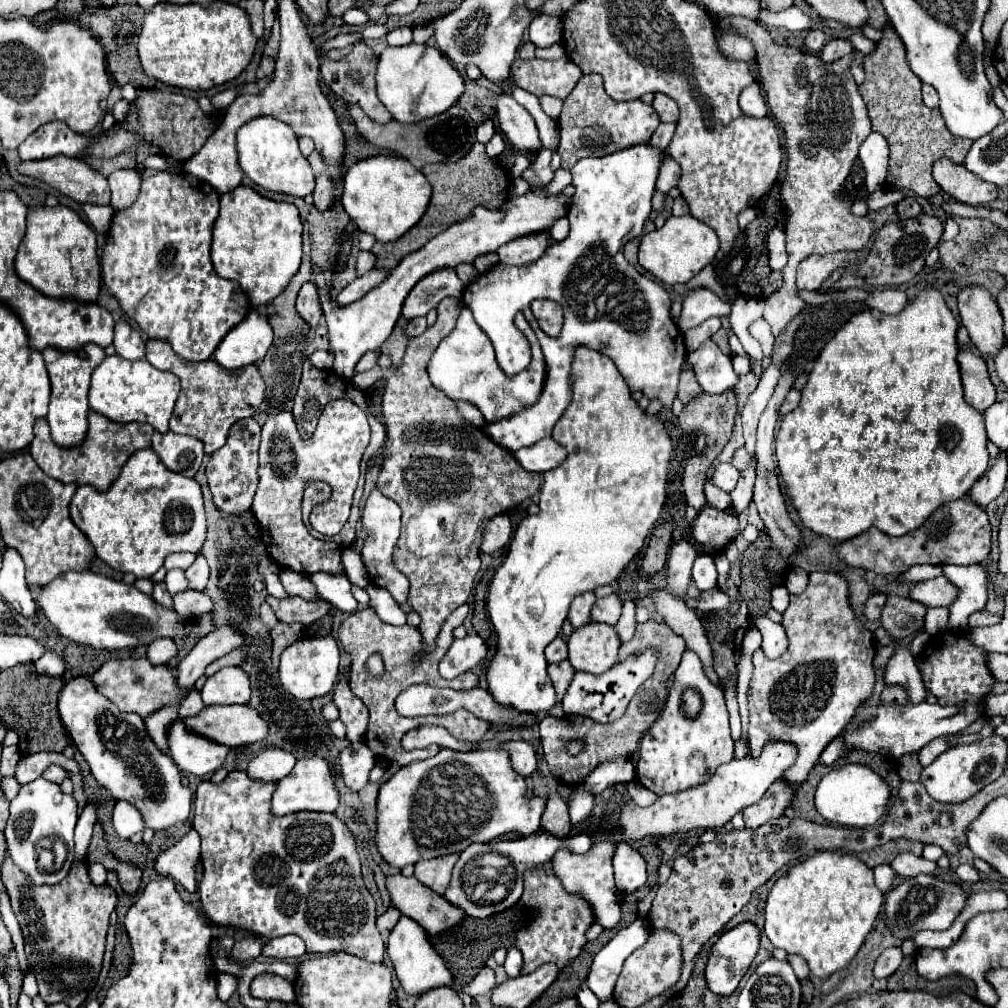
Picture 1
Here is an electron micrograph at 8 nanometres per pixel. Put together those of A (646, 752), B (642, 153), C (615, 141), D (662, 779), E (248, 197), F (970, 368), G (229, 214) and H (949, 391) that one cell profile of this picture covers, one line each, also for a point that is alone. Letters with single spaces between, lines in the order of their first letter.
A D
B
C
E G
F
H

